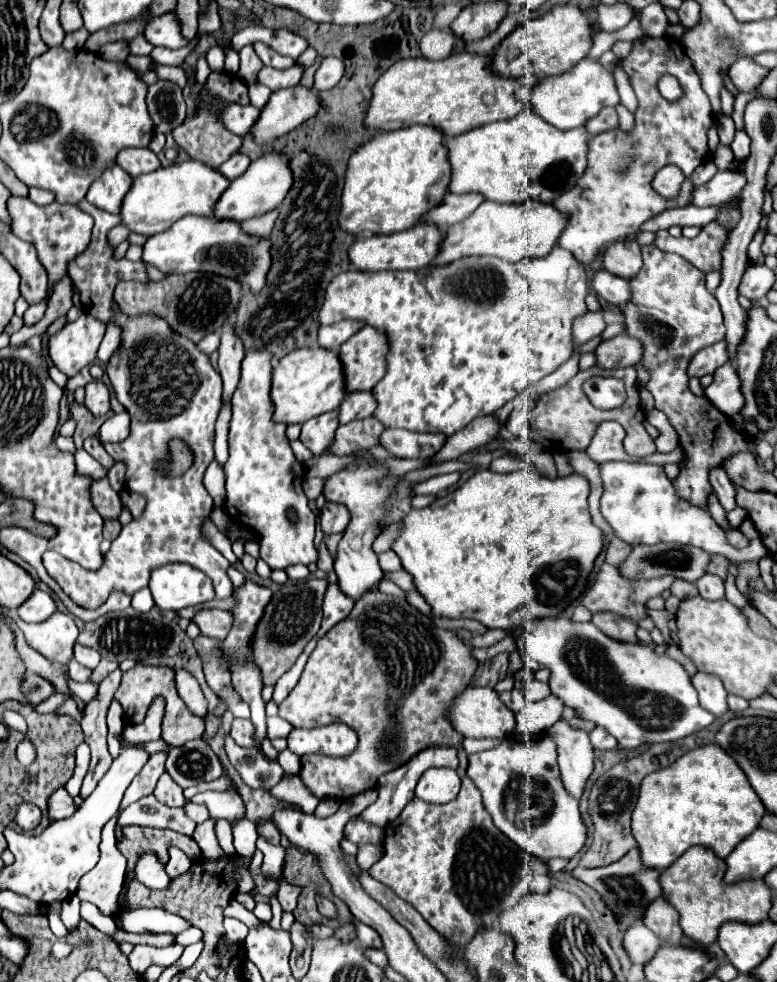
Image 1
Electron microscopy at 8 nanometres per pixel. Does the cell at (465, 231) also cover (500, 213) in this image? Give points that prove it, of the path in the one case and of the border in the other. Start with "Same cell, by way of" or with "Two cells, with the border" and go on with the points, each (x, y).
Same cell, by way of (490, 234)

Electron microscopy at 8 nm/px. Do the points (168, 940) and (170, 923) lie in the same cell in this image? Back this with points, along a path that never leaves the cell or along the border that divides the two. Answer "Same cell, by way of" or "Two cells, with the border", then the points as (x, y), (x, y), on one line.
Two cells, with the border (120, 930), (134, 934), (149, 933), (150, 935), (175, 935)

